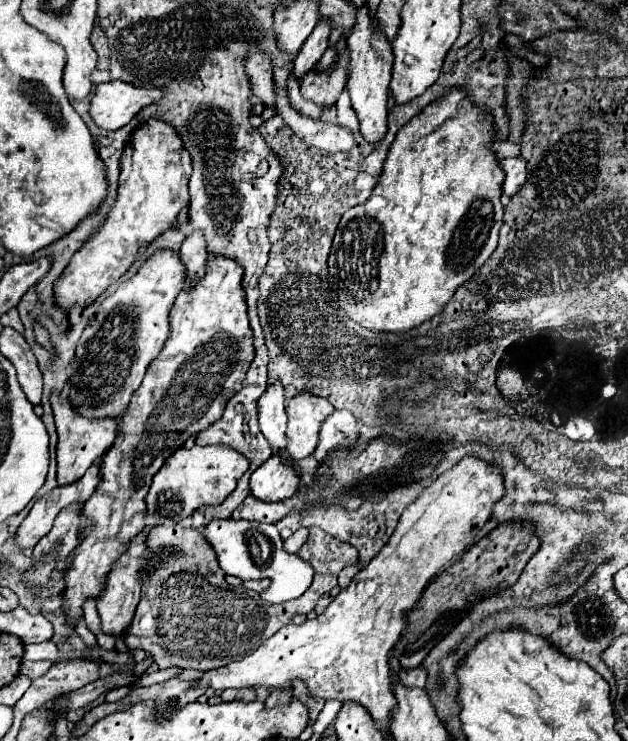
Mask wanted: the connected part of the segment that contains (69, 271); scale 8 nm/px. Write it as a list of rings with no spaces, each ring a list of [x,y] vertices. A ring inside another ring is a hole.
[[[151,119],[143,123],[139,129],[135,129],[123,157],[121,157],[121,175],[119,175],[119,195],[115,201],[115,207],[111,209],[105,225],[87,241],[69,261],[67,269],[61,273],[61,277],[53,285],[55,303],[63,311],[71,311],[75,305],[87,307],[91,305],[109,285],[113,285],[123,273],[133,265],[133,261],[143,253],[145,247],[149,247],[151,241],[155,241],[161,233],[173,227],[179,211],[187,205],[189,199],[189,177],[191,177],[191,157],[187,149],[183,147],[179,135],[169,123]]]

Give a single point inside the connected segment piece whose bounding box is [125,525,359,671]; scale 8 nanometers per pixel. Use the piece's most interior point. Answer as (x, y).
(195, 620)

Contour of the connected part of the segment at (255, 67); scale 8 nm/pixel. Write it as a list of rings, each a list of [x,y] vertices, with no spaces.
[[[251,53],[245,61],[245,73],[251,81],[251,91],[257,95],[265,107],[275,107],[275,81],[271,77],[271,61],[267,61],[267,53]]]

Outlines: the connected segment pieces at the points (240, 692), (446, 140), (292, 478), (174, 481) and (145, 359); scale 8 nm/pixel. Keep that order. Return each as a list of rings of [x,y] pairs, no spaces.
[[[229,689],[229,691],[223,691],[221,699],[231,699],[231,701],[255,701],[255,689]]]
[[[459,89],[427,105],[411,123],[401,127],[371,197],[341,217],[327,259],[329,277],[339,293],[339,307],[353,321],[365,329],[385,333],[405,333],[419,327],[441,313],[455,295],[455,289],[471,279],[489,259],[497,247],[497,233],[503,223],[499,201],[503,171],[489,151],[489,143],[489,119]]]
[[[273,453],[255,473],[251,473],[251,495],[261,501],[283,501],[299,489],[299,475],[293,465]]]
[[[205,445],[191,449],[181,447],[165,461],[163,469],[155,473],[151,489],[145,497],[147,515],[155,523],[163,519],[181,521],[189,517],[195,509],[217,505],[235,489],[237,479],[247,471],[247,467],[249,461],[235,449],[227,449],[227,445]]]
[[[157,251],[151,259],[147,259],[147,263],[137,271],[135,277],[121,283],[119,289],[101,303],[97,315],[87,323],[77,343],[73,375],[69,377],[69,403],[79,415],[89,419],[117,419],[127,409],[131,395],[143,381],[147,365],[159,355],[169,337],[169,311],[183,287],[185,273],[179,255],[173,251]]]

